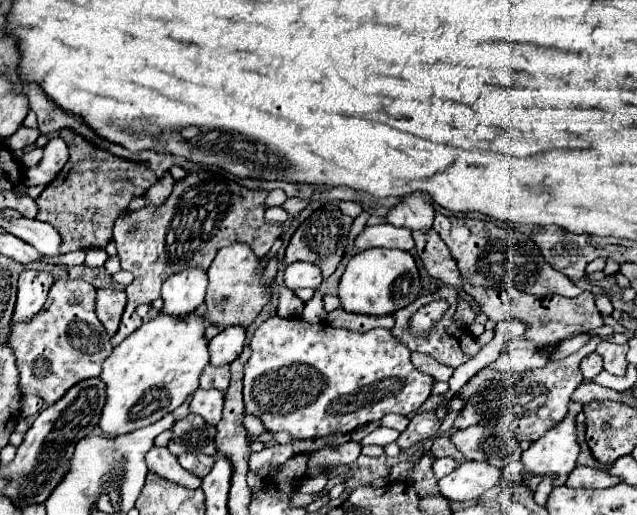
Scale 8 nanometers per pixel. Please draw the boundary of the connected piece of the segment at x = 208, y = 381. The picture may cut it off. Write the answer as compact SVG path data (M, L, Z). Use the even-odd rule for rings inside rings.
M207 365L203 369L203 375L201 375L201 385L203 389L221 389L225 391L229 385L229 365L221 365L221 367L215 367L215 365Z

